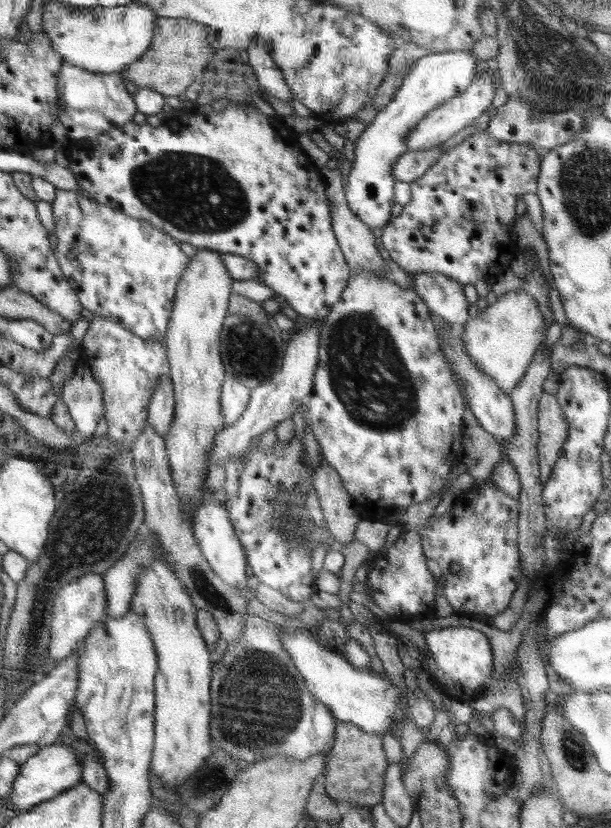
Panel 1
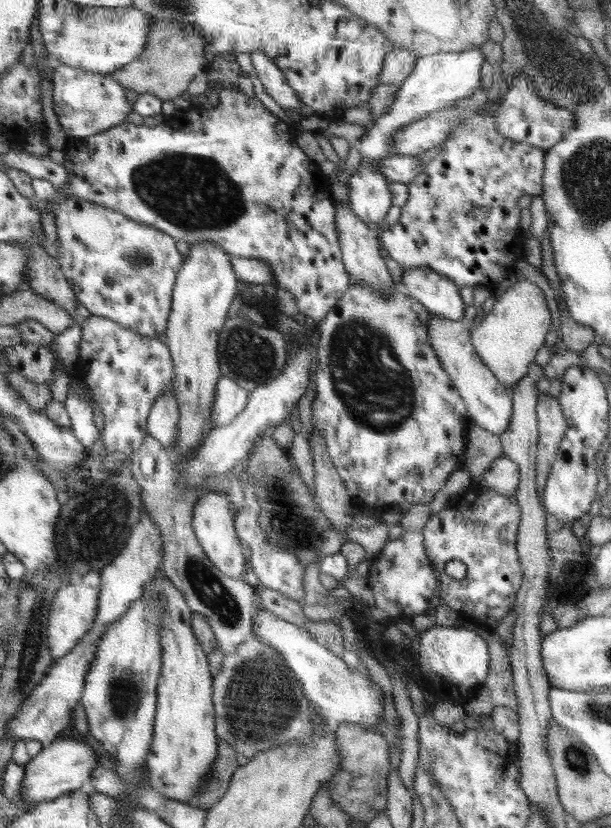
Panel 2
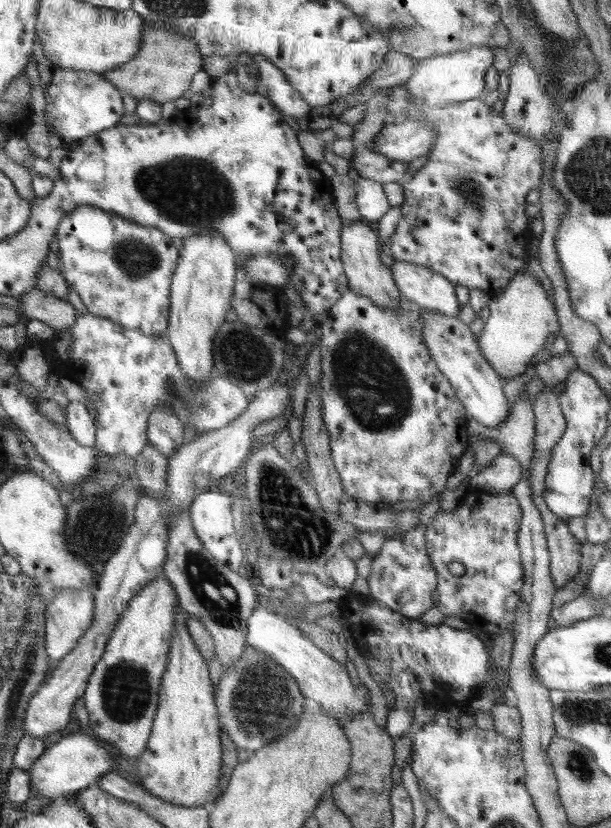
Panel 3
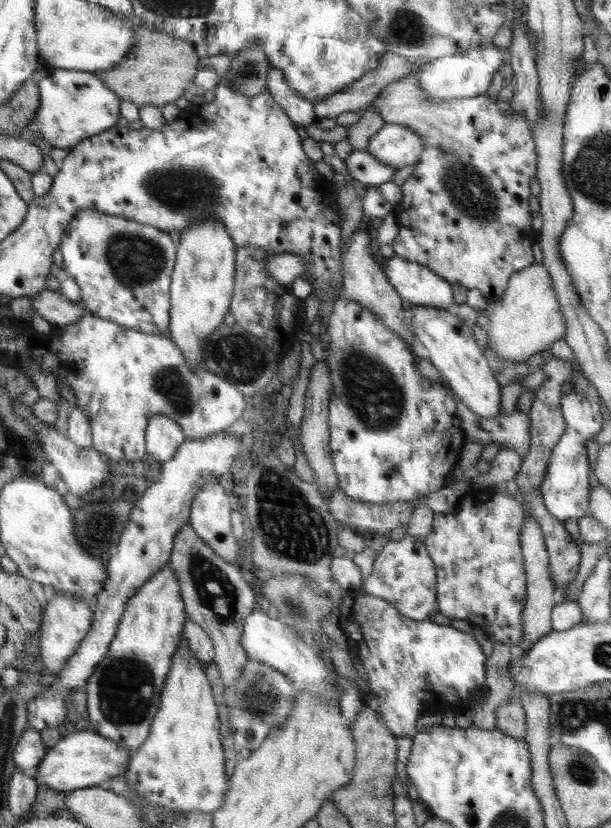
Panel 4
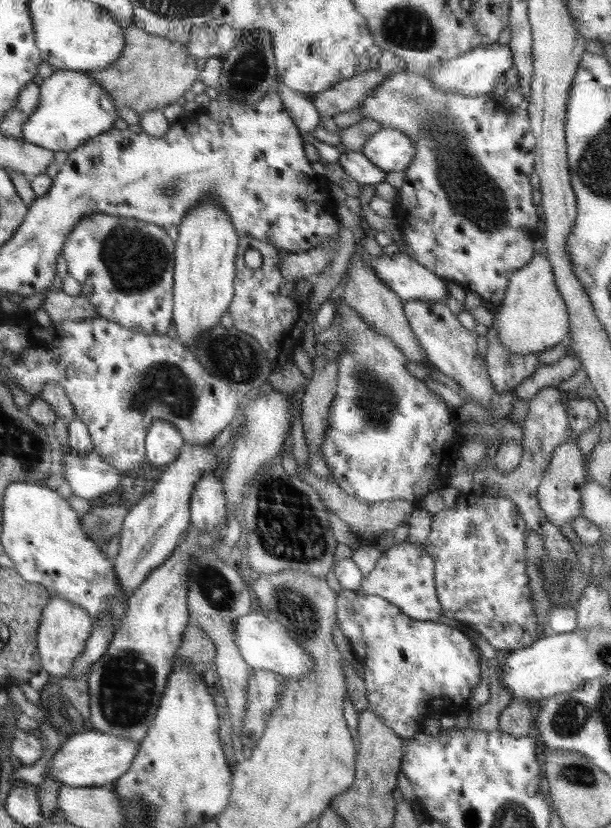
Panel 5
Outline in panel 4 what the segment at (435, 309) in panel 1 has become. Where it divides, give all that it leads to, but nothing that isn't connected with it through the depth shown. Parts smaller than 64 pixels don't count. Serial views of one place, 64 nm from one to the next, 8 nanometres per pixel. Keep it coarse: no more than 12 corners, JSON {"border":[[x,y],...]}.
{"border":[[392,256],[386,277],[404,305],[454,305],[452,284]]}

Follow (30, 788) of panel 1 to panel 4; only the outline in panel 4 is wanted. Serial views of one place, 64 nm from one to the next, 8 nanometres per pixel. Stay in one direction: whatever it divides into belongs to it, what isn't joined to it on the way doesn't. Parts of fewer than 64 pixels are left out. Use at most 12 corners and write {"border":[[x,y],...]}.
{"border":[[93,730],[64,732],[36,766],[41,789],[110,791],[132,760]]}

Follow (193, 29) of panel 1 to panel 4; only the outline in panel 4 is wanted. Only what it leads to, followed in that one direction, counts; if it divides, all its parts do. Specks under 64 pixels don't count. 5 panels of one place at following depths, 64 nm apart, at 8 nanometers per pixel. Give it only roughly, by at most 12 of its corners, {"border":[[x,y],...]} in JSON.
{"border":[[140,25],[97,74],[138,109],[178,100],[201,67],[190,42]]}

